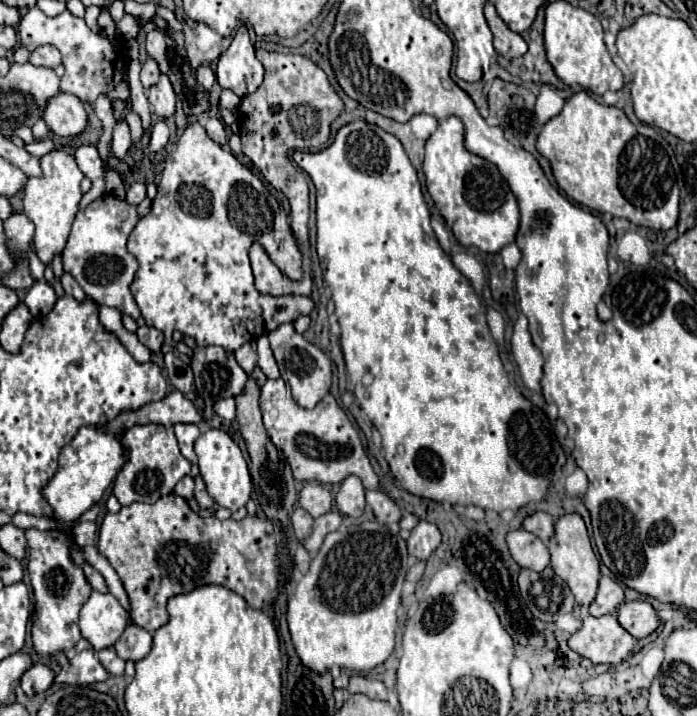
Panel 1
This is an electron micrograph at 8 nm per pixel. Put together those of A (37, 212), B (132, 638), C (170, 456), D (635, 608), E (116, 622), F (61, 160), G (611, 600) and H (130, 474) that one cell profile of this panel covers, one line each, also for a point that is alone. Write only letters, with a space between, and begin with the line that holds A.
A F
B
C H
D
E
G

